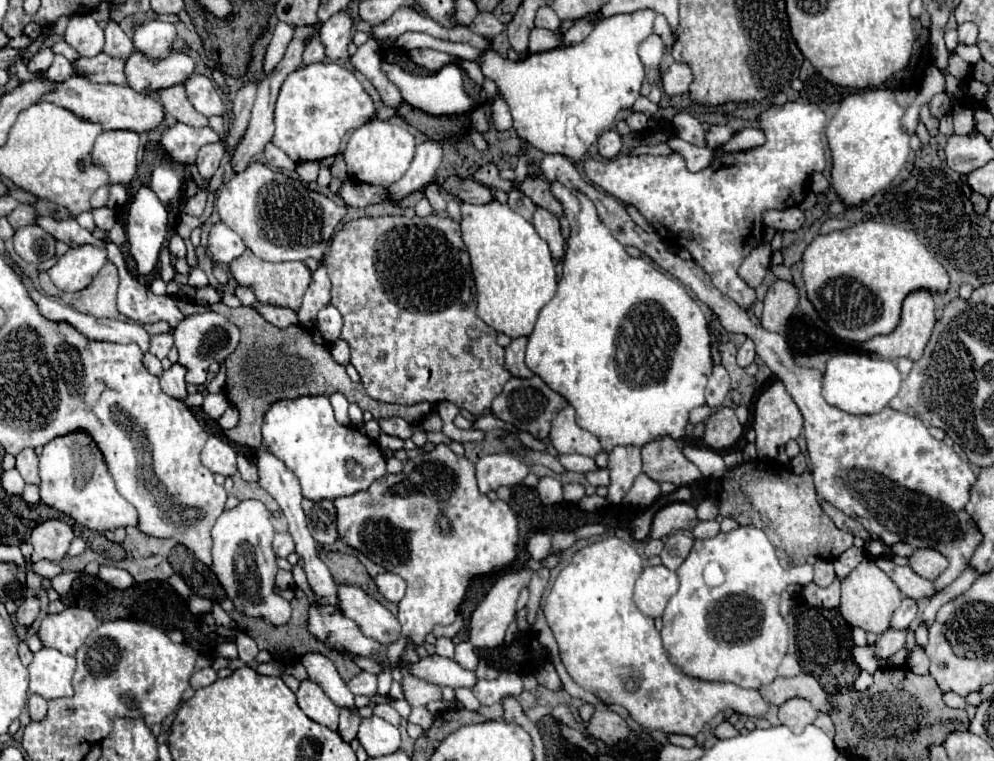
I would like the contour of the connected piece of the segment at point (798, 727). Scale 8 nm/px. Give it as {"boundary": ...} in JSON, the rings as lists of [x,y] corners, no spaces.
{"boundary":[[[791,698],[779,706],[779,720],[787,728],[791,728],[795,734],[801,734],[801,730],[815,722],[817,710],[809,704],[805,698]]]}

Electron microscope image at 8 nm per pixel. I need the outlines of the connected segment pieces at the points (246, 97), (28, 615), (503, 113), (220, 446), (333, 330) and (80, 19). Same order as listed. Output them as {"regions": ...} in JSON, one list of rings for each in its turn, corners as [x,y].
{"regions":[[[[247,84],[237,92],[237,96],[233,100],[233,124],[231,124],[231,130],[227,134],[227,142],[225,142],[227,152],[235,150],[235,146],[239,144],[239,140],[243,138],[243,134],[247,130],[247,122],[249,122],[253,100],[255,100],[255,92],[257,92],[257,84]]],[[[27,598],[27,600],[19,606],[15,618],[17,618],[17,624],[19,624],[19,626],[29,628],[29,626],[33,624],[33,620],[37,618],[37,614],[39,614],[39,600],[37,600],[37,598]]],[[[495,96],[493,98],[493,104],[491,104],[491,122],[493,126],[503,132],[503,130],[509,130],[513,126],[513,118],[509,114],[509,108],[507,108],[507,102],[501,98],[501,96]]],[[[211,436],[201,450],[201,462],[215,474],[233,476],[237,472],[237,452],[219,436]]],[[[325,306],[319,310],[317,314],[317,328],[321,332],[321,336],[329,342],[339,340],[341,336],[341,326],[343,326],[343,318],[339,314],[339,310],[335,306]]],[[[75,14],[67,24],[65,42],[81,56],[95,56],[103,50],[103,28],[89,14]]]]}

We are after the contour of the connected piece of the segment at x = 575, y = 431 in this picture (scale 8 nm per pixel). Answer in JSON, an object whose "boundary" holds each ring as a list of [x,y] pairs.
{"boundary":[[[565,406],[557,414],[557,418],[553,420],[549,438],[551,438],[553,448],[559,454],[583,454],[583,456],[593,458],[603,450],[599,440],[591,432],[587,432],[575,424],[573,406]]]}

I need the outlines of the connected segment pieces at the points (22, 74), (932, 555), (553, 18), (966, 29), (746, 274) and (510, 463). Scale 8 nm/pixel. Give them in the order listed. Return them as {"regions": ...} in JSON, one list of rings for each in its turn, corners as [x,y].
{"regions":[[[[21,57],[15,59],[13,62],[13,66],[9,66],[9,70],[7,70],[9,74],[15,74],[21,82],[25,82],[25,80],[31,80],[31,78],[37,78],[39,74],[31,74],[29,70],[27,70],[26,64],[22,61]]],[[[925,548],[925,550],[915,550],[913,556],[909,558],[909,566],[913,568],[915,574],[921,574],[921,578],[935,580],[941,572],[947,568],[947,558],[939,554],[937,550]]],[[[541,6],[537,10],[537,26],[539,28],[549,28],[549,30],[559,30],[561,20],[557,18],[557,14],[549,8],[549,6]]],[[[965,22],[957,28],[959,32],[959,44],[965,44],[965,46],[971,46],[975,44],[975,38],[977,38],[977,26],[973,22]]],[[[763,242],[745,256],[737,272],[739,272],[739,278],[743,278],[747,286],[757,288],[763,282],[769,266],[771,266],[771,246]]],[[[491,454],[477,460],[477,484],[481,494],[497,490],[499,486],[517,486],[527,476],[527,466],[509,454]]]]}

